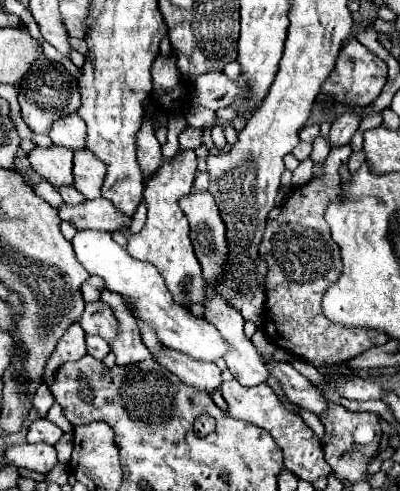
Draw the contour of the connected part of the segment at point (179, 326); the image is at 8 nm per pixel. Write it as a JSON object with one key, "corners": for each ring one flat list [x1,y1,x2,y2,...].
{"corners":[[97,230,77,232,71,240,71,246,79,264,89,274,103,278,107,290,125,296,129,300,129,306,135,310,135,316,147,322,149,326,153,326,161,344,203,362,213,362,225,354,227,344,221,338,221,334,217,334,217,330,203,318,193,316,185,306,175,304,155,266,149,262,131,258,125,248,113,242,109,232,97,232]]}

